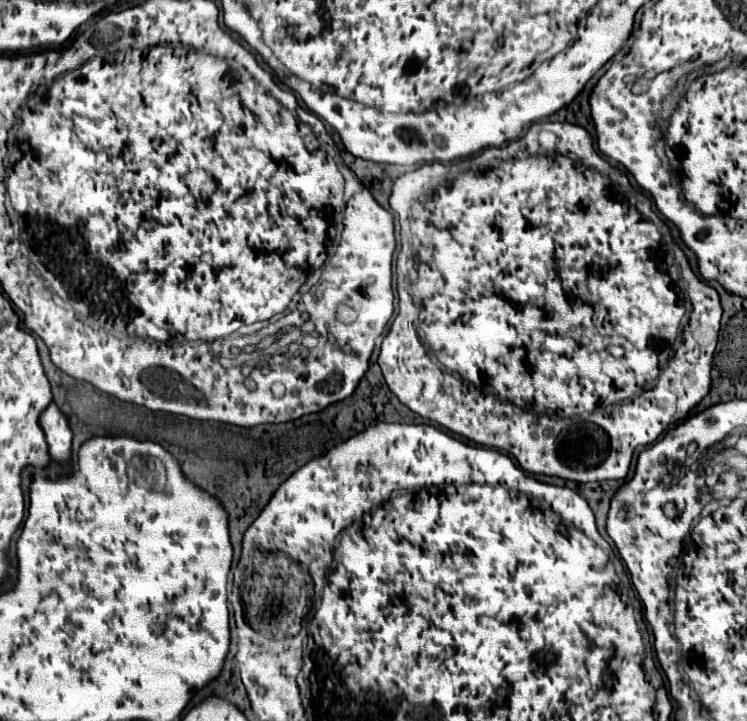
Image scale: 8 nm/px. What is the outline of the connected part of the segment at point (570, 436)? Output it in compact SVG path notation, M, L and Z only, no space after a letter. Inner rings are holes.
M537 122L527 130L521 140L515 140L503 148L487 148L473 158L447 164L447 168L439 168L435 188L431 180L431 184L427 184L427 188L423 188L423 192L419 192L419 196L411 200L411 204L413 206L407 208L407 212L399 212L399 222L403 256L407 256L411 248L419 254L419 262L411 272L411 296L419 308L419 316L415 326L415 314L407 314L407 308L411 308L411 300L399 300L399 314L381 344L379 366L391 392L415 414L437 422L443 428L461 434L463 438L479 446L497 448L515 456L519 466L531 474L561 476L575 482L601 482L611 478L625 478L635 448L647 446L657 440L657 436L669 424L685 418L687 412L709 392L711 358L717 346L721 320L719 294L711 284L699 280L693 274L687 256L673 242L667 222L651 208L647 196L631 186L625 172L611 168L593 150L593 142L585 128L567 122ZM545 130L555 134L555 146L551 150L539 144L539 134ZM685 298L691 304L691 316L687 326L683 328L681 344L673 348L679 320L685 314ZM417 328L425 334L423 340L427 342L419 338Z

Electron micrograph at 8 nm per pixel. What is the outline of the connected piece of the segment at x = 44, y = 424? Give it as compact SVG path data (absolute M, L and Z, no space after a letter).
M51 402L39 416L39 424L45 432L47 444L49 444L49 454L57 462L69 460L71 452L71 430L67 424L67 418L61 414L55 402Z

